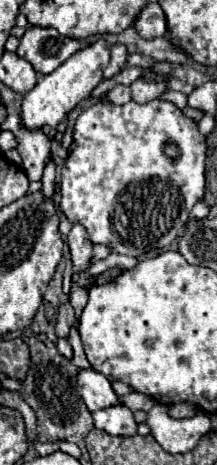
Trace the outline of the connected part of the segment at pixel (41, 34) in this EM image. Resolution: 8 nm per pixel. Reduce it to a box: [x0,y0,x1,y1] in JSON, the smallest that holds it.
[16,26,92,74]

